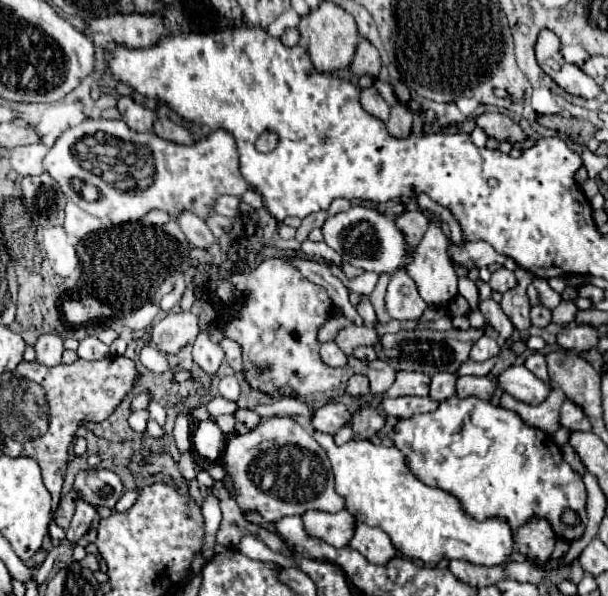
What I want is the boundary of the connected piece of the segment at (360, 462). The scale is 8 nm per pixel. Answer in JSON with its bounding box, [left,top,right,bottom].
[314,432,514,566]

